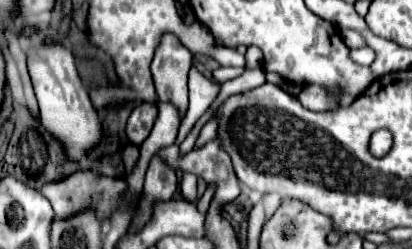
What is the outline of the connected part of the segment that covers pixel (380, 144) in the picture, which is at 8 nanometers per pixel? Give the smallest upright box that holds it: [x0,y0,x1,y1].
[368,130,392,158]

